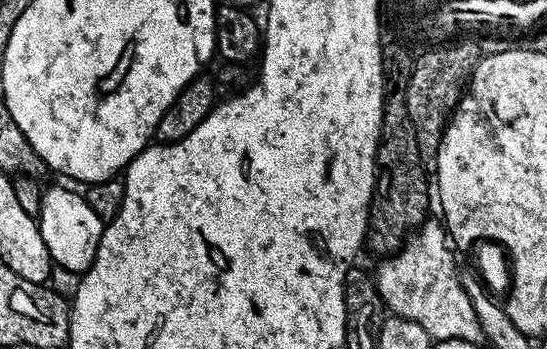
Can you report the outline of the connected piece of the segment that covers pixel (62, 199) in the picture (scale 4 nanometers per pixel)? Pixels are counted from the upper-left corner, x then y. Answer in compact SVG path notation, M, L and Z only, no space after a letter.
M56 185L53 189L43 190L44 198L40 204L38 224L42 243L52 256L53 266L60 266L68 271L85 274L98 255L98 243L104 234L105 222L94 215L87 196L75 193L72 189L63 189Z

